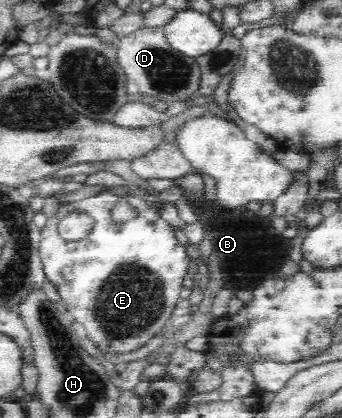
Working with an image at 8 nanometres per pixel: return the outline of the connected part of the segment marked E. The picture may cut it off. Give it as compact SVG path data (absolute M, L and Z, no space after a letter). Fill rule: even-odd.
M110 189L78 202L62 203L58 215L48 219L41 229L39 248L45 277L66 303L67 310L74 316L74 324L105 355L132 353L148 345L154 337L160 335L164 325L175 318L172 311L181 300L180 291L184 287L184 276L188 274L190 258L186 254L187 248L176 240L174 227L164 221L158 212L154 212L147 197L133 191ZM120 201L130 205L134 213L132 219L114 221L114 209L120 205ZM71 212L83 212L94 221L90 233L80 241L64 241L57 230L59 222Z

